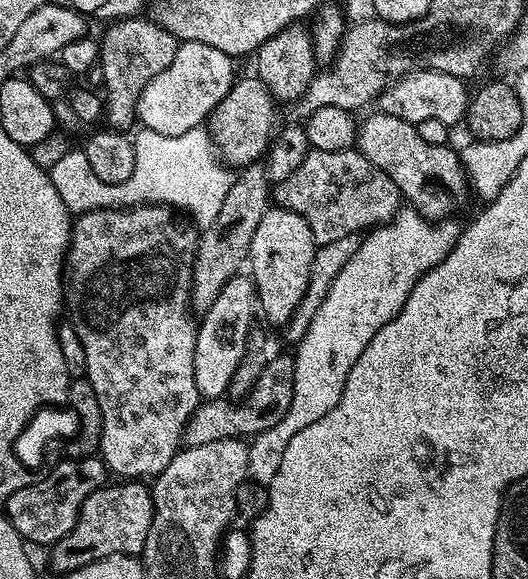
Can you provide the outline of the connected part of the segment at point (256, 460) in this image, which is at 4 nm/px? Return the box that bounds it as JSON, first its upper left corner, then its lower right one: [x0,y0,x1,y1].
[247,205,459,484]

